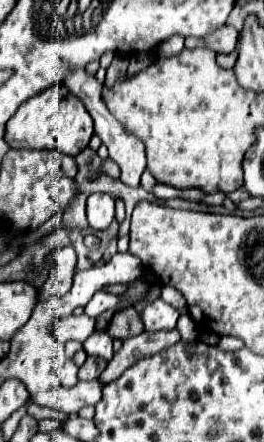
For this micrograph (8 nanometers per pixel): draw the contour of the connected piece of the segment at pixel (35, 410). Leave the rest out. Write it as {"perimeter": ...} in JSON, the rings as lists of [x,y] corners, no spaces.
{"perimeter":[[[30,405],[28,407],[28,415],[36,417],[36,419],[60,419],[64,421],[66,415],[62,411],[56,411],[56,409],[48,409],[48,407],[40,407],[40,405]]]}

